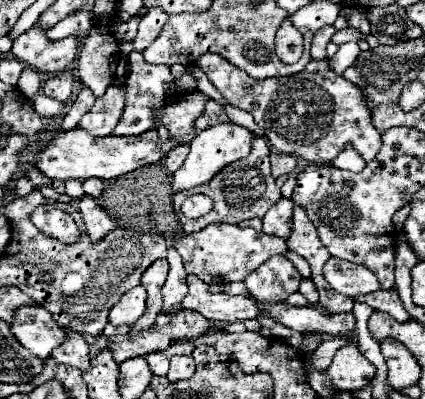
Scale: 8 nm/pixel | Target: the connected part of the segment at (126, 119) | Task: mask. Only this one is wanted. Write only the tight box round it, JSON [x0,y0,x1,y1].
[114,51,174,135]

